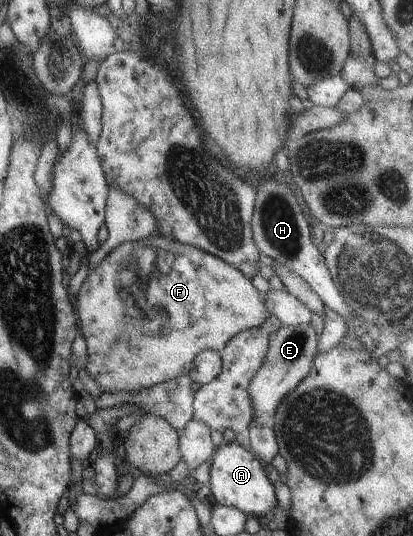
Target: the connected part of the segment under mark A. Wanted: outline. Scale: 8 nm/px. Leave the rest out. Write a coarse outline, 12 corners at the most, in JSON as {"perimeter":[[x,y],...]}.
{"perimeter":[[236,442],[215,448],[208,486],[216,503],[247,517],[276,504],[256,456]]}

